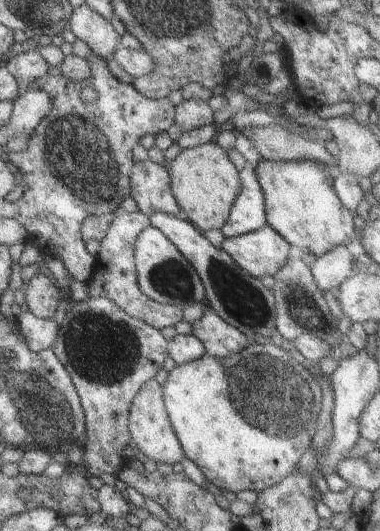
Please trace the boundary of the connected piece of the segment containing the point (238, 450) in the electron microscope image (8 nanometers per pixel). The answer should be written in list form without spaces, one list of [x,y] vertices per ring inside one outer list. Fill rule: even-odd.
[[[260,340],[249,344],[246,348],[240,350],[239,353],[231,354],[227,357],[213,357],[204,353],[197,359],[180,363],[168,371],[166,379],[161,384],[162,400],[164,410],[166,411],[172,430],[180,443],[183,458],[188,458],[190,462],[194,462],[198,470],[202,472],[208,482],[212,482],[222,491],[240,492],[241,490],[254,490],[260,492],[262,489],[278,483],[282,478],[295,470],[296,463],[300,460],[300,456],[304,454],[304,450],[308,448],[311,442],[311,436],[314,432],[316,415],[321,407],[321,388],[319,384],[311,377],[311,374],[304,368],[307,361],[300,352],[295,349],[293,342],[289,342],[289,353],[286,354],[281,346],[276,346],[269,340]]]

